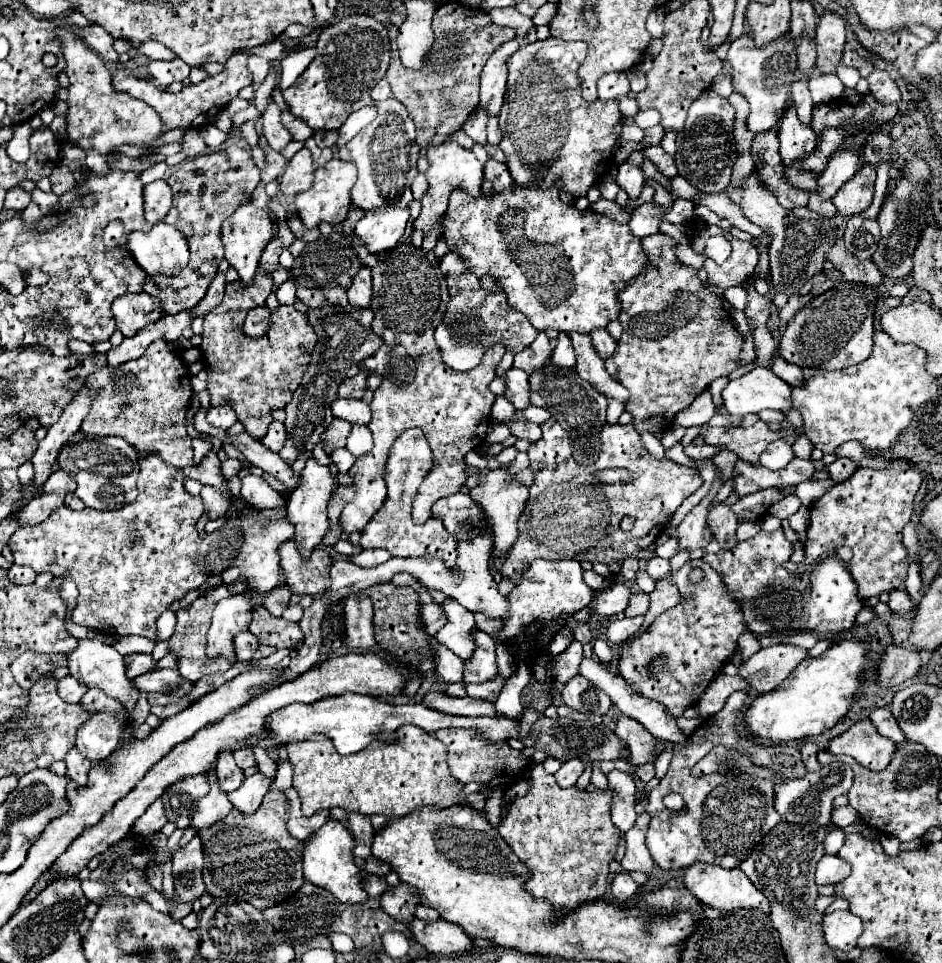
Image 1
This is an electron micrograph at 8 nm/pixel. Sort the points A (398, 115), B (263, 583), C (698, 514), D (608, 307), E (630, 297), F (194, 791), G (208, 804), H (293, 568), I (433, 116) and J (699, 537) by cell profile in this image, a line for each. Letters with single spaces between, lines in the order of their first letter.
A
B
C J
D
E
F
G
H
I

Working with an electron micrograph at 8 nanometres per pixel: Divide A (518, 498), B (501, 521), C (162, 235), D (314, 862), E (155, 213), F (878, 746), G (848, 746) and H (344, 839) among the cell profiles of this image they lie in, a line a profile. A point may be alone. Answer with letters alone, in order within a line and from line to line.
A B
C
D H
E
F G

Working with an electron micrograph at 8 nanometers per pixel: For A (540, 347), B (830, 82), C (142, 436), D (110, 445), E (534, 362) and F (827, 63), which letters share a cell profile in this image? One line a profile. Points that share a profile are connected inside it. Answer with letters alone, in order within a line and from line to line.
A E
B
C
D
F

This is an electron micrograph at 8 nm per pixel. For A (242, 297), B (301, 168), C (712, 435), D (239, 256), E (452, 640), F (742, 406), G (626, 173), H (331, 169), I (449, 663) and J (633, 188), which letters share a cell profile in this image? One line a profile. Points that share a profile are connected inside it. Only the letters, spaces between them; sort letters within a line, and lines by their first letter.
A
B
C
D
E
F
G J
H
I

